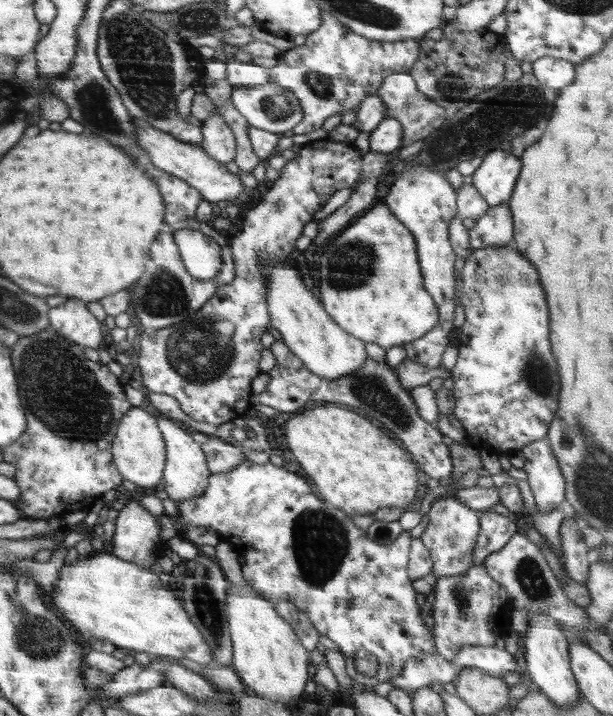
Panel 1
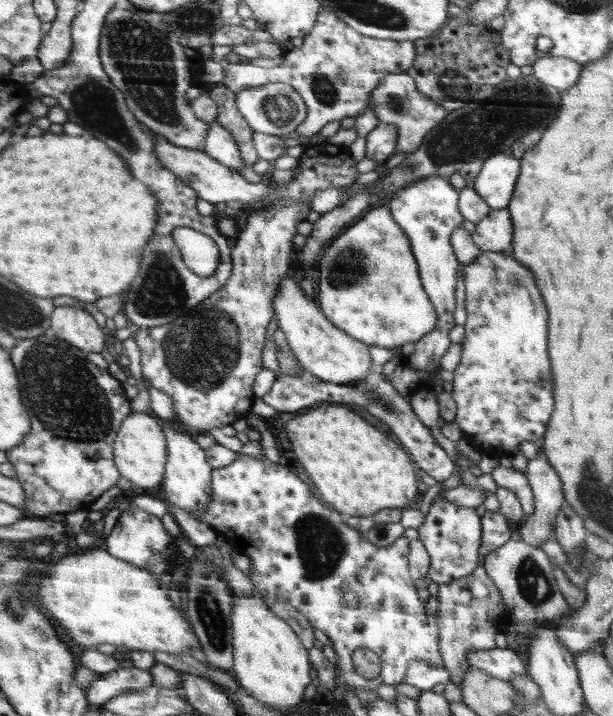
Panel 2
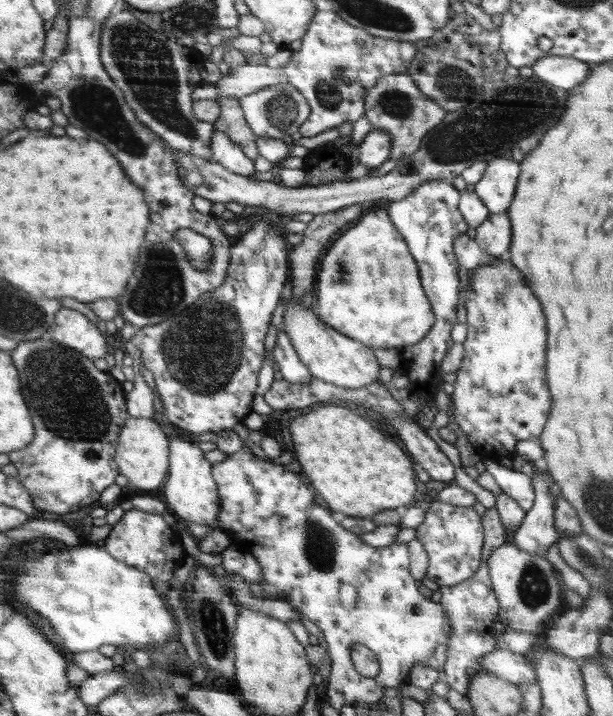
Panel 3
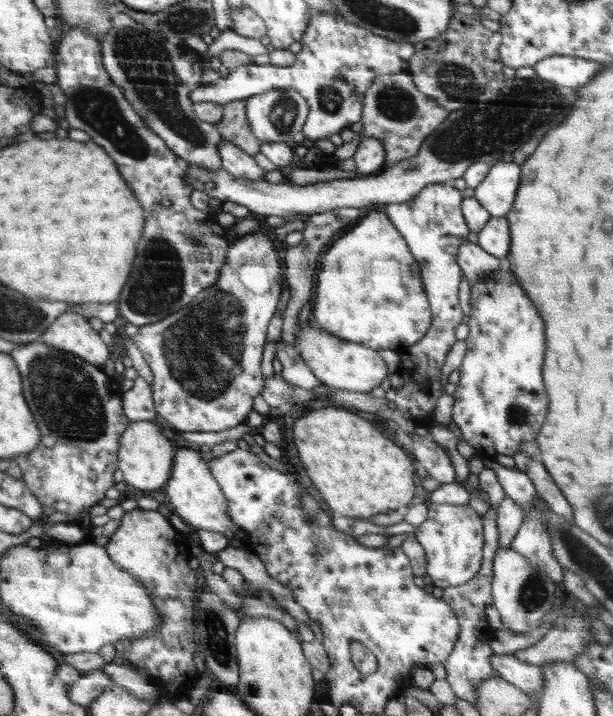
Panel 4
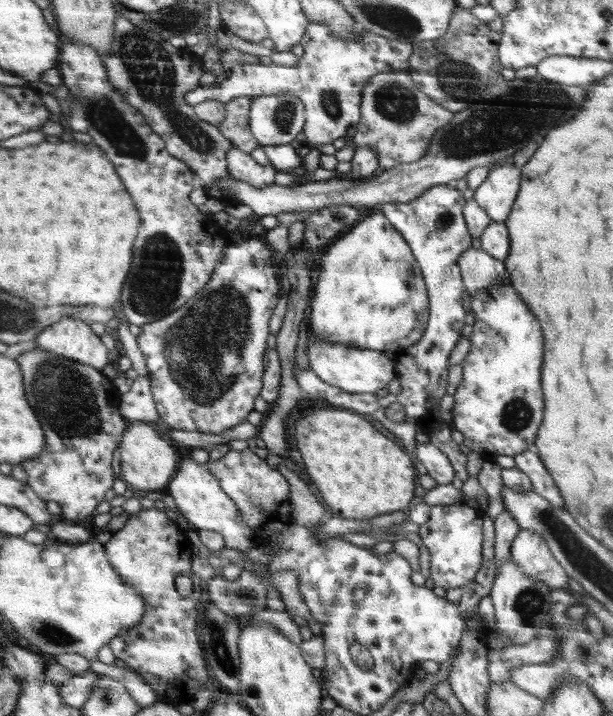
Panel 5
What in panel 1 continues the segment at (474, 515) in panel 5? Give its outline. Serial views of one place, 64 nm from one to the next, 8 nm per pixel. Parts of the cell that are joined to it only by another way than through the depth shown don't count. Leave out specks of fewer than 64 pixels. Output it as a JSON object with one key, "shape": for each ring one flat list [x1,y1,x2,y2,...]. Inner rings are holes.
{"shape":[[448,495,436,499,428,515,429,522,420,539,434,559,434,569,431,572,436,575,436,579,464,575,472,567,472,551,476,546,478,530,480,530,478,512]]}

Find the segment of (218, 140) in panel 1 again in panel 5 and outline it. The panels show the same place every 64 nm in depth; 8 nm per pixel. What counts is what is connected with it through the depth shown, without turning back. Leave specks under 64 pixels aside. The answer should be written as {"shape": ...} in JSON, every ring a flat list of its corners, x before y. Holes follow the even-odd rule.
{"shape":[[231,148,228,154,228,168,231,178,247,182,256,188,266,188,274,183,277,169,260,165,250,154,238,148]]}

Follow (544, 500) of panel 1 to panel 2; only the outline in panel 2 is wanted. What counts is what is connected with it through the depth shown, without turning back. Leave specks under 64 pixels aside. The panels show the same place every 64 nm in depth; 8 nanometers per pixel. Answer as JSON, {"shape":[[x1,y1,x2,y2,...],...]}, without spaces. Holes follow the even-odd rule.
{"shape":[[540,447,540,452,542,452,542,457,528,461,525,471,525,476,530,483,533,493,534,512,532,512,531,516,526,517,522,521,515,534,528,546,540,546,543,542,550,540,550,538,554,536,555,531,553,522,559,515,562,503,565,500,562,483,563,480,560,479,558,474,556,474,555,468,548,463,543,447]]}

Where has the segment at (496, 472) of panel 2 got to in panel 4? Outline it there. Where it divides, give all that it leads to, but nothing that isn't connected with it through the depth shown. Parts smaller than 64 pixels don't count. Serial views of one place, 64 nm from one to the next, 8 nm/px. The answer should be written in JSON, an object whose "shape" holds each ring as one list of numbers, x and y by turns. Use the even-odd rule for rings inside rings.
{"shape":[[485,460,486,468,493,470,501,484,506,497,510,498,518,506,526,506,537,497,534,483,530,478,514,468,506,468,496,461]]}

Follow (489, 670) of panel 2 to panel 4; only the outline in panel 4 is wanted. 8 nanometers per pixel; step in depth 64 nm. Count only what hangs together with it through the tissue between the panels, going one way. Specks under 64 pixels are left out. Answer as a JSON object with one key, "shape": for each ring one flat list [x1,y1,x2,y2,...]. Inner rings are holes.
{"shape":[[512,653,492,654,494,675,502,677,525,693,536,692,539,696,545,686,544,670,541,665,521,662]]}

